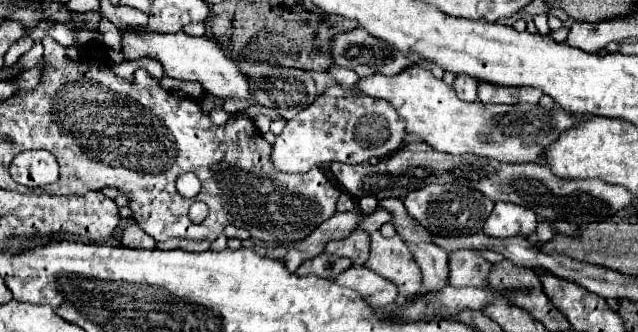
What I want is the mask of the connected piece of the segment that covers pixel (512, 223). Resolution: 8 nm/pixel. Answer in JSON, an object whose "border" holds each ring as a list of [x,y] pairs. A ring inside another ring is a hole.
{"border":[[[497,202],[483,226],[483,232],[491,238],[509,238],[509,236],[529,238],[535,232],[535,226],[537,226],[537,216],[529,208]]]}

